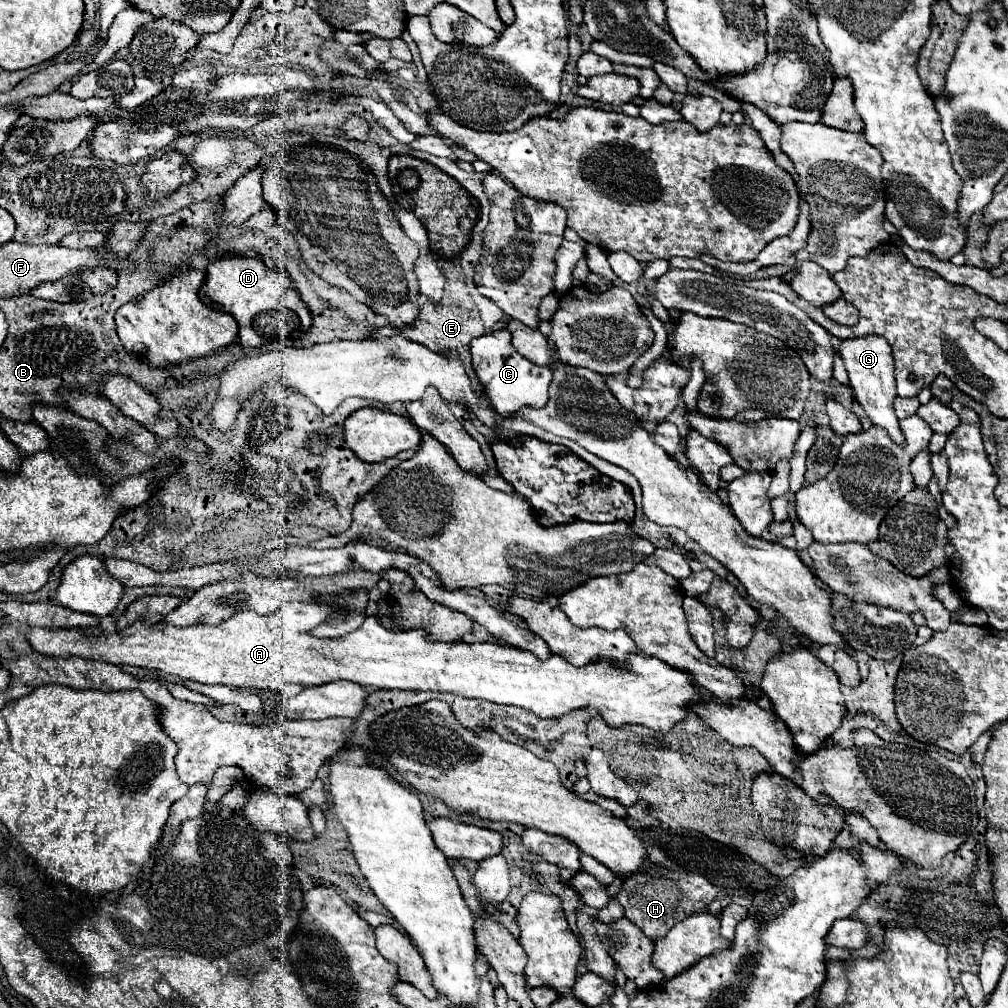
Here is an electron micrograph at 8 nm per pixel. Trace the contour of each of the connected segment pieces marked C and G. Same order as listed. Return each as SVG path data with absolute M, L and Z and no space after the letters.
M494 330L470 344L472 366L482 382L484 394L494 402L494 410L502 416L512 416L520 408L542 408L548 402L548 386L552 380L552 370L548 366L538 366L524 358L512 346L512 334L508 330Z
M870 334L870 336L862 336L862 338L842 340L838 352L844 360L844 366L846 366L846 372L850 378L850 388L854 390L856 400L860 402L860 406L864 408L864 412L868 414L872 424L882 426L894 442L902 442L902 430L898 426L898 418L892 408L894 398L896 398L896 382L894 382L892 348L886 342L886 338L878 336L878 334Z

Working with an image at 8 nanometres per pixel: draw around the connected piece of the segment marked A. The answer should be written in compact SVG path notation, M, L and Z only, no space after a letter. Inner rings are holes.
M290 602L268 616L258 616L252 610L236 612L228 620L218 626L210 624L192 624L192 626L172 626L166 622L148 624L144 620L136 620L126 630L116 630L106 634L100 628L42 628L34 626L26 630L26 640L38 654L48 654L54 658L80 656L90 660L100 660L116 666L140 666L150 670L160 670L170 676L178 676L182 680L192 680L198 684L226 684L236 688L256 688L278 692L286 684L302 684L302 686L320 686L334 680L350 680L360 686L374 686L384 690L434 690L434 692L452 692L464 698L482 698L496 704L514 704L518 708L526 708L540 718L558 718L574 708L592 706L606 720L608 726L616 728L622 724L642 724L658 732L668 732L676 722L684 720L688 714L688 704L698 702L700 694L694 688L694 680L682 670L674 670L666 666L666 662L654 656L632 654L624 664L616 664L612 658L598 658L588 662L586 666L572 666L558 654L552 654L548 660L540 660L526 650L518 650L512 646L500 646L490 642L438 642L428 640L424 630L386 630L378 618L366 616L364 624L340 638L314 638L308 634L314 626L324 622L328 616L342 614L332 606L318 604L302 604Z

